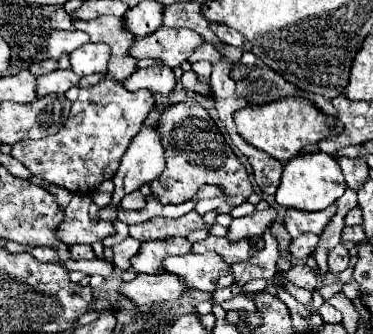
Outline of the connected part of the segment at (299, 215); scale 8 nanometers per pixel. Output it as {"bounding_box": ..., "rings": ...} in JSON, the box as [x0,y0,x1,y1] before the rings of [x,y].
{"bounding_box":[285,205,337,239],"rings":[[[337,205],[327,207],[325,211],[317,211],[317,213],[307,213],[307,211],[295,211],[295,209],[287,209],[285,215],[285,227],[289,231],[289,235],[295,239],[301,233],[315,233],[321,235],[323,229],[327,227],[327,223],[333,219],[337,211]]]}

